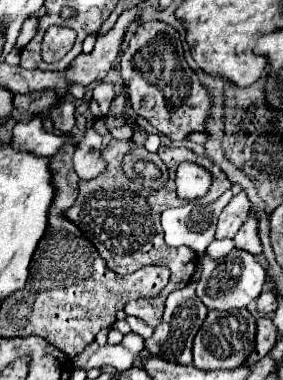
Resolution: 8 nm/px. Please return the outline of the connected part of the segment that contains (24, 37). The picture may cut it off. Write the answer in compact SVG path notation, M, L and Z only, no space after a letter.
M29 17L27 21L23 23L21 31L17 38L17 49L23 49L33 37L35 37L35 31L38 29L39 19L37 17Z

